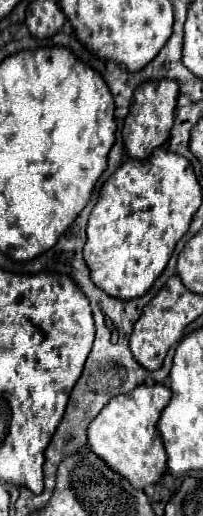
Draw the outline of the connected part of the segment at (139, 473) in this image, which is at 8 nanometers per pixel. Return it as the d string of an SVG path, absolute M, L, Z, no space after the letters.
M142 384L128 394L112 398L88 426L88 446L112 470L120 472L134 488L156 484L166 472L166 450L162 446L156 422L170 400L170 388L164 384Z

